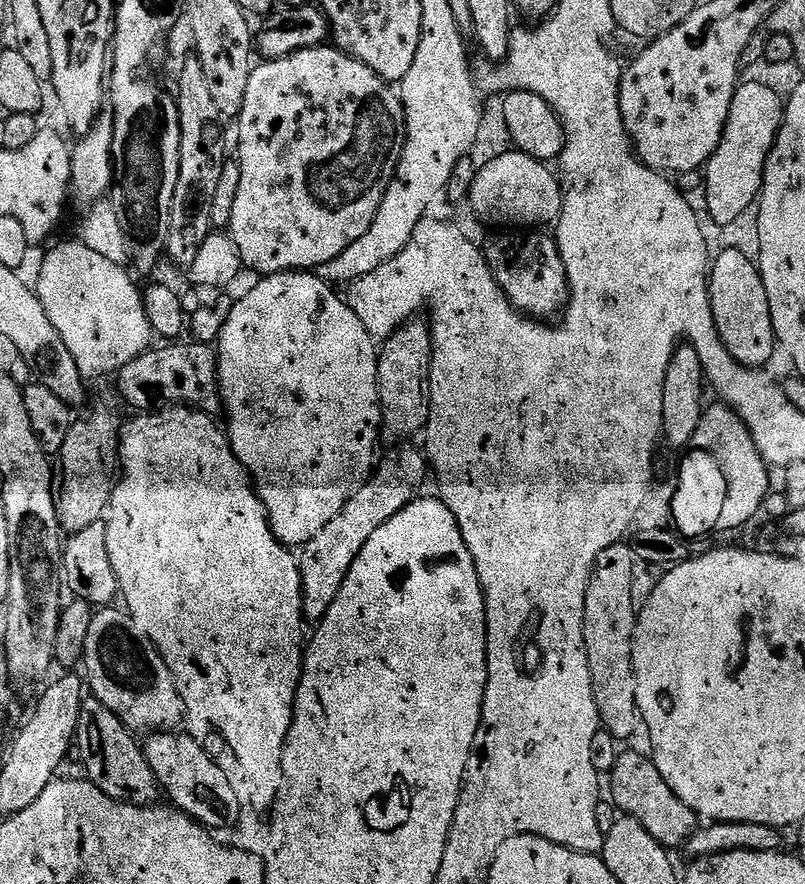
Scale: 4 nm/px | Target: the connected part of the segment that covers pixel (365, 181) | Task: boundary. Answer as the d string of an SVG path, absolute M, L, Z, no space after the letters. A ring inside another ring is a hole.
M321 46L316 48L300 49L286 57L277 60L265 59L257 63L249 74L249 82L246 87L245 102L238 117L236 136L240 139L240 155L238 161L241 168L238 192L234 199L233 213L226 225L230 237L237 246L238 254L245 269L253 268L260 272L261 277L273 276L276 272L295 272L297 270L318 270L323 264L329 264L342 250L346 250L376 220L378 206L386 194L386 190L392 181L392 175L400 161L400 155L404 149L404 106L400 103L399 95L389 84L370 66L358 62L352 56L348 56L335 46Z

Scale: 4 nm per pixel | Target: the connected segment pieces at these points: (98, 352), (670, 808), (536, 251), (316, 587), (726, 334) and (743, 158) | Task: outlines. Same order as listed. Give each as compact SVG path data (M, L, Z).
M81 242L60 244L50 249L40 264L40 277L34 283L36 297L42 302L50 322L54 322L58 334L62 334L72 357L82 362L85 377L104 376L107 372L119 373L126 362L138 358L153 347L154 333L144 309L144 297L141 289L136 289L132 281L133 273L128 273L128 270L125 265L110 262L109 258L102 257Z
M625 756L616 768L616 778L611 781L615 802L626 814L633 816L642 826L646 826L646 834L663 844L669 850L675 850L688 843L692 833L698 828L698 817L670 786L666 786L666 778L658 774L653 761L645 763L639 756Z
M496 230L488 241L483 241L482 251L498 286L506 294L511 304L525 316L531 316L541 322L551 321L551 316L559 317L568 306L568 275L562 262L555 239L544 230Z
M404 448L396 452L384 465L377 467L372 475L346 502L346 506L334 518L334 522L326 522L326 526L309 544L303 545L299 553L300 577L302 578L302 594L304 595L304 619L308 622L319 622L330 610L330 602L338 598L338 590L342 590L342 582L346 582L346 574L350 566L354 566L354 558L370 542L370 534L385 524L398 510L417 499L423 472L426 472L426 456L416 448Z
M724 248L717 256L715 253L708 273L708 297L714 326L730 355L743 368L760 370L768 366L764 364L772 364L777 338L757 261L736 248Z
M745 79L730 102L730 114L719 146L704 167L703 187L711 218L720 226L730 226L755 205L760 169L765 167L783 120L783 99L775 90L756 80Z

